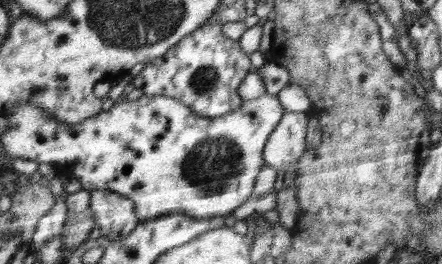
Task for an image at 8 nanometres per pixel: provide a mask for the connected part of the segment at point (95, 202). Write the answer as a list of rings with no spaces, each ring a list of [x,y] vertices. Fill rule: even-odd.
[[[91,189],[89,208],[101,235],[110,240],[127,237],[141,221],[135,214],[135,204],[127,196],[119,195],[105,189]]]

